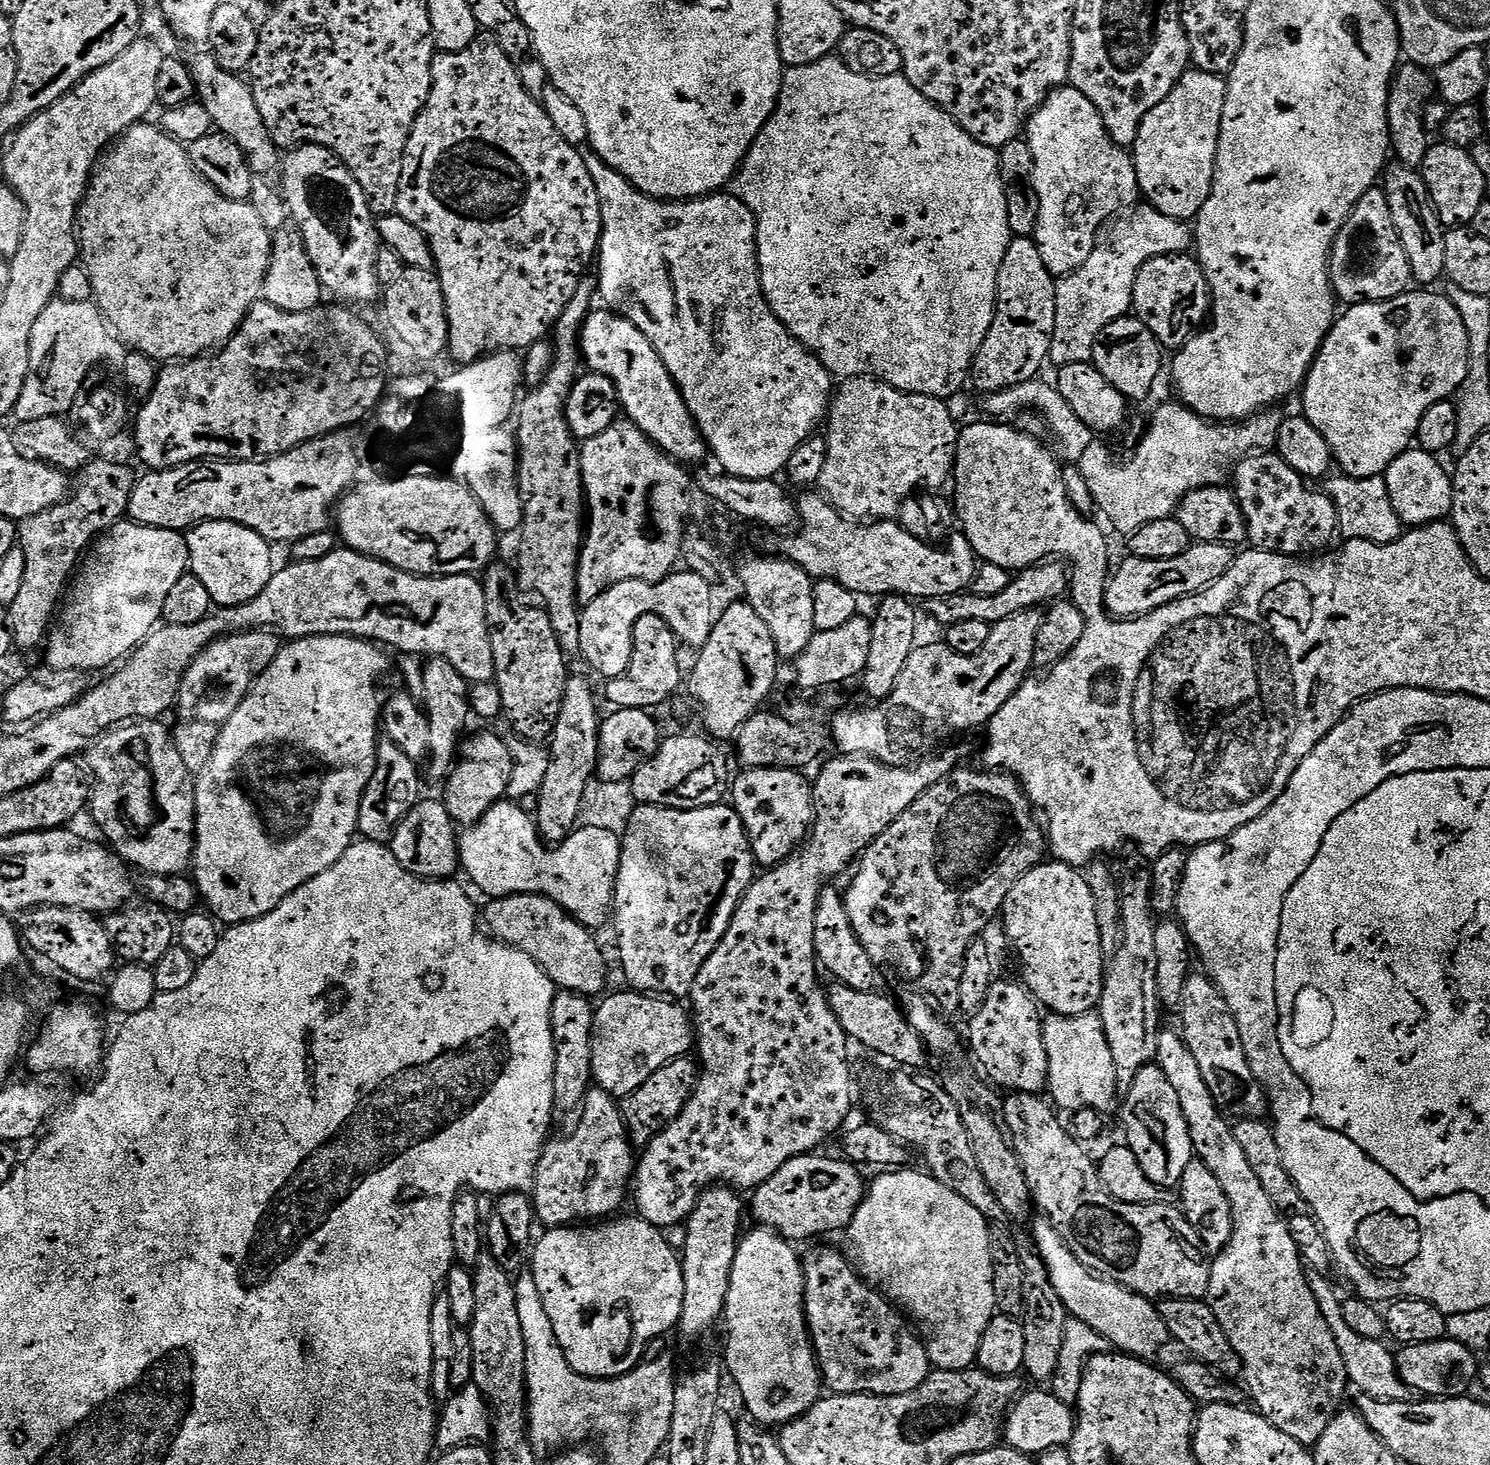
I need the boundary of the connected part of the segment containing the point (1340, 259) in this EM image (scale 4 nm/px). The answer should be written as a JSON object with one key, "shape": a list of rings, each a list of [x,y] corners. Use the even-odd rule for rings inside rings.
{"shape":[[[1383,187],[1371,188],[1354,206],[1348,221],[1336,236],[1336,243],[1330,257],[1330,279],[1337,301],[1345,305],[1373,304],[1379,300],[1393,300],[1409,291],[1413,283],[1412,271],[1406,250],[1402,250],[1400,231],[1394,226],[1394,214],[1390,214],[1390,202]]]}

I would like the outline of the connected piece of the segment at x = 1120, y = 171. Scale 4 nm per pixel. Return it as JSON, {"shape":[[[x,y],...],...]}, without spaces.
{"shape":[[[1071,86],[1055,88],[1041,102],[1039,110],[1028,119],[1026,139],[1030,146],[1030,154],[1034,154],[1032,181],[1040,207],[1034,237],[1038,254],[1042,254],[1042,262],[1046,262],[1046,271],[1053,278],[1069,276],[1071,272],[1078,270],[1078,266],[1082,266],[1082,262],[1086,262],[1086,258],[1090,258],[1106,225],[1117,215],[1115,212],[1127,204],[1137,203],[1135,200],[1138,200],[1140,187],[1136,181],[1136,167],[1129,149],[1119,148],[1110,138],[1102,114],[1098,114],[1094,102],[1090,102],[1086,94]]]}

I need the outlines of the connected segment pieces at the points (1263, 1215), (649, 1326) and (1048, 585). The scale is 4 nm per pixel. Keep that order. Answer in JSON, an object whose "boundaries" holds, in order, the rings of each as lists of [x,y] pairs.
{"boundaries":[[[[1165,1027],[1161,1031],[1154,1062],[1162,1074],[1170,1078],[1170,1086],[1174,1086],[1174,1094],[1178,1094],[1195,1159],[1210,1166],[1214,1178],[1222,1182],[1222,1190],[1226,1190],[1226,1198],[1234,1214],[1234,1234],[1223,1251],[1212,1260],[1210,1290],[1206,1297],[1208,1305],[1214,1310],[1214,1318],[1218,1318],[1222,1330],[1226,1330],[1226,1338],[1230,1338],[1234,1354],[1238,1354],[1244,1376],[1242,1384],[1255,1411],[1278,1426],[1282,1434],[1294,1438],[1294,1442],[1315,1446],[1322,1434],[1326,1434],[1326,1426],[1330,1426],[1337,1412],[1341,1411],[1344,1395],[1350,1392],[1346,1366],[1342,1362],[1342,1354],[1338,1354],[1338,1342],[1334,1342],[1334,1334],[1330,1334],[1330,1326],[1326,1326],[1326,1318],[1322,1318],[1322,1310],[1318,1310],[1318,1302],[1308,1285],[1306,1265],[1290,1234],[1288,1220],[1276,1209],[1274,1202],[1270,1202],[1270,1194],[1266,1194],[1262,1182],[1258,1182],[1258,1174],[1254,1174],[1246,1153],[1242,1146],[1238,1146],[1233,1125],[1227,1124],[1229,1121],[1225,1113],[1214,1102],[1210,1086],[1206,1086],[1206,1078],[1202,1078],[1198,1061],[1194,1054],[1190,1054],[1183,1035],[1173,1028]]],[[[639,1218],[633,1220],[613,1219],[611,1222],[596,1222],[591,1226],[569,1226],[567,1228],[550,1228],[535,1241],[530,1257],[530,1271],[534,1282],[538,1286],[538,1294],[542,1294],[542,1306],[546,1306],[546,1315],[554,1325],[554,1338],[558,1338],[558,1346],[562,1346],[562,1354],[566,1354],[566,1362],[570,1362],[572,1369],[579,1376],[586,1376],[590,1380],[614,1382],[627,1372],[634,1371],[644,1360],[644,1351],[654,1338],[668,1336],[679,1325],[682,1314],[682,1298],[684,1297],[684,1275],[680,1265],[681,1257],[664,1241],[665,1233],[655,1228],[650,1222]]],[[[1049,558],[1041,563],[1032,564],[1029,568],[1021,568],[1012,576],[1010,586],[1002,590],[999,594],[994,594],[994,598],[982,598],[975,596],[971,590],[959,592],[953,596],[939,596],[927,601],[926,608],[940,626],[947,626],[954,622],[970,622],[978,618],[978,622],[987,624],[997,624],[1010,614],[1019,612],[1030,612],[1043,609],[1045,606],[1061,599],[1069,591],[1070,572],[1059,559]]]]}

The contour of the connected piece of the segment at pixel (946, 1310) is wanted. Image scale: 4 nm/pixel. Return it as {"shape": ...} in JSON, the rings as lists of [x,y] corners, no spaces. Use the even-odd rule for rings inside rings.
{"shape":[[[884,1170],[873,1184],[871,1181],[867,1185],[864,1200],[846,1229],[846,1255],[861,1280],[872,1285],[880,1295],[887,1296],[913,1321],[929,1324],[926,1335],[929,1361],[945,1372],[960,1372],[976,1364],[980,1339],[996,1312],[990,1225],[966,1198],[958,1198],[954,1190],[946,1190],[946,1186],[927,1171],[912,1171]]]}

